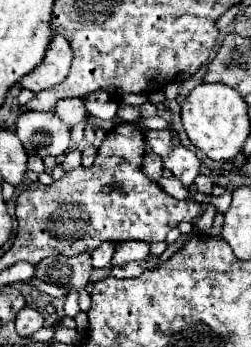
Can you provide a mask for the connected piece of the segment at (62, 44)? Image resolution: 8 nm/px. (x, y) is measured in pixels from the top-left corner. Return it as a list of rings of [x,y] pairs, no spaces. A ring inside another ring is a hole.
[[[55,34],[41,66],[31,74],[23,76],[21,86],[31,92],[41,92],[51,86],[57,86],[63,82],[63,78],[67,78],[71,62],[73,62],[71,44],[63,36]]]

